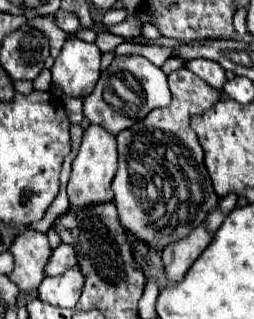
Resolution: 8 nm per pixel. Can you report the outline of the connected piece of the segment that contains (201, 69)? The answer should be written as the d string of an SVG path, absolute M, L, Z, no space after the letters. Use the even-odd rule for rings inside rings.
M199 57L199 59L187 61L185 67L191 69L191 71L193 71L197 77L201 77L203 81L207 81L213 89L221 89L223 83L225 83L225 79L227 79L227 77L225 77L225 69L223 69L219 63L211 61L211 59Z

